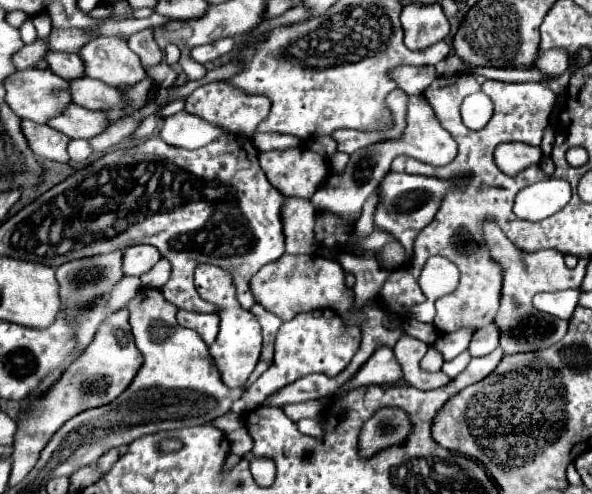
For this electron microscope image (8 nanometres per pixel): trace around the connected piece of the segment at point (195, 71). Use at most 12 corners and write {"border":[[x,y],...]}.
{"border":[[179,62],[189,80],[201,80],[207,74],[205,66],[195,62]]}

